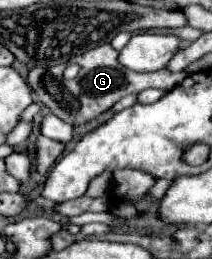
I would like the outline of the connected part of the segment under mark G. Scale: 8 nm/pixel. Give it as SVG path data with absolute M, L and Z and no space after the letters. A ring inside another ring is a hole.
M105 43L105 45L89 49L83 55L77 55L71 59L71 63L81 65L81 73L75 79L71 79L71 81L59 79L59 77L63 77L65 65L55 65L55 67L33 67L29 71L27 83L29 83L31 91L35 91L39 103L45 105L55 117L59 117L61 121L65 121L69 125L81 125L81 123L87 123L87 121L95 119L97 115L105 113L121 97L125 97L129 93L139 93L148 88L171 91L180 85L187 76L184 72L171 73L165 68L155 72L135 73L135 71L121 67L117 61L117 55L119 53L109 43Z

